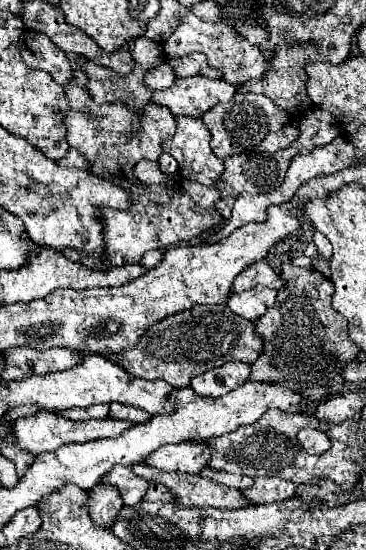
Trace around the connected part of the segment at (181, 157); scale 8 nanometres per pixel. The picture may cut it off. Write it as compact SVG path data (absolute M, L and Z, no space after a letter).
M178 118L178 130L164 142L164 152L178 160L178 176L182 180L214 186L224 172L224 162L210 148L210 132L202 118Z

